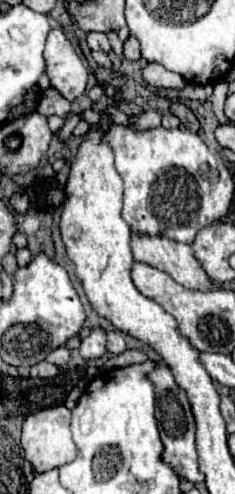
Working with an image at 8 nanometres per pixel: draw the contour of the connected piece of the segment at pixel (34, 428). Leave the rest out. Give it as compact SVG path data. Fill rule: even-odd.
M65 405L59 407L51 407L51 409L43 409L39 413L33 413L25 419L23 423L23 433L21 433L21 447L25 451L25 459L35 467L37 473L49 471L49 469L57 469L69 461L75 459L77 455L77 447L71 439L71 431L69 431L69 419L71 413Z

